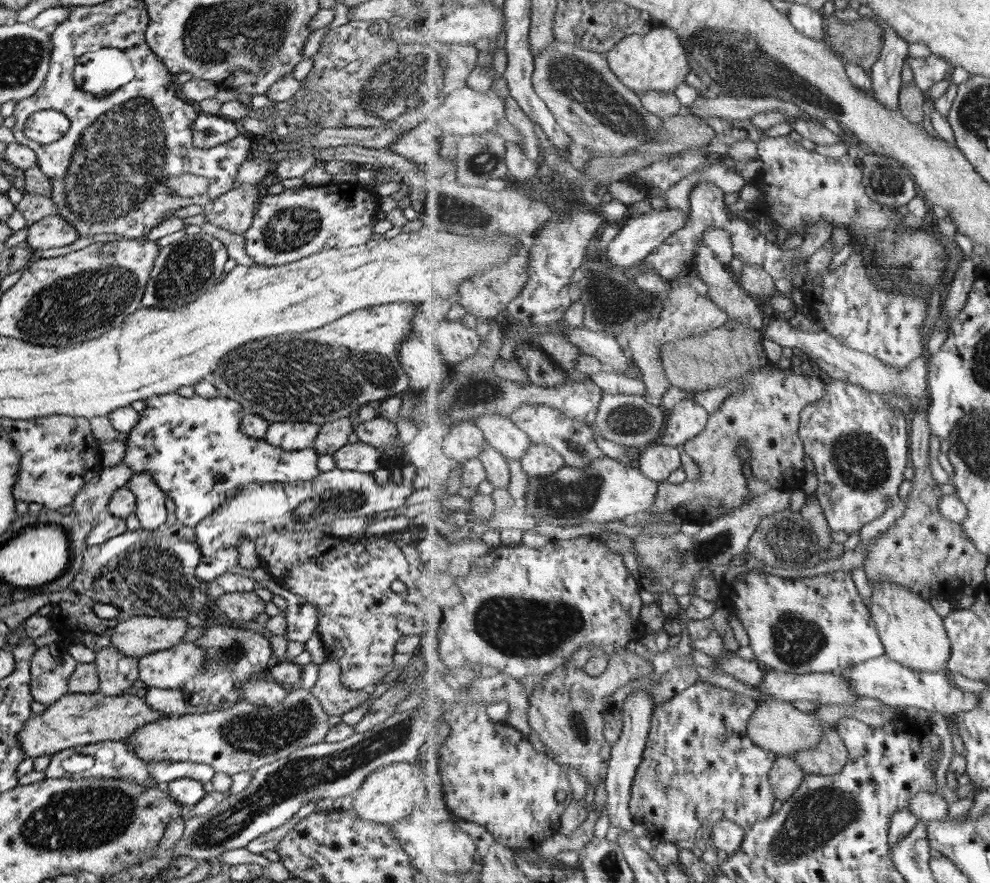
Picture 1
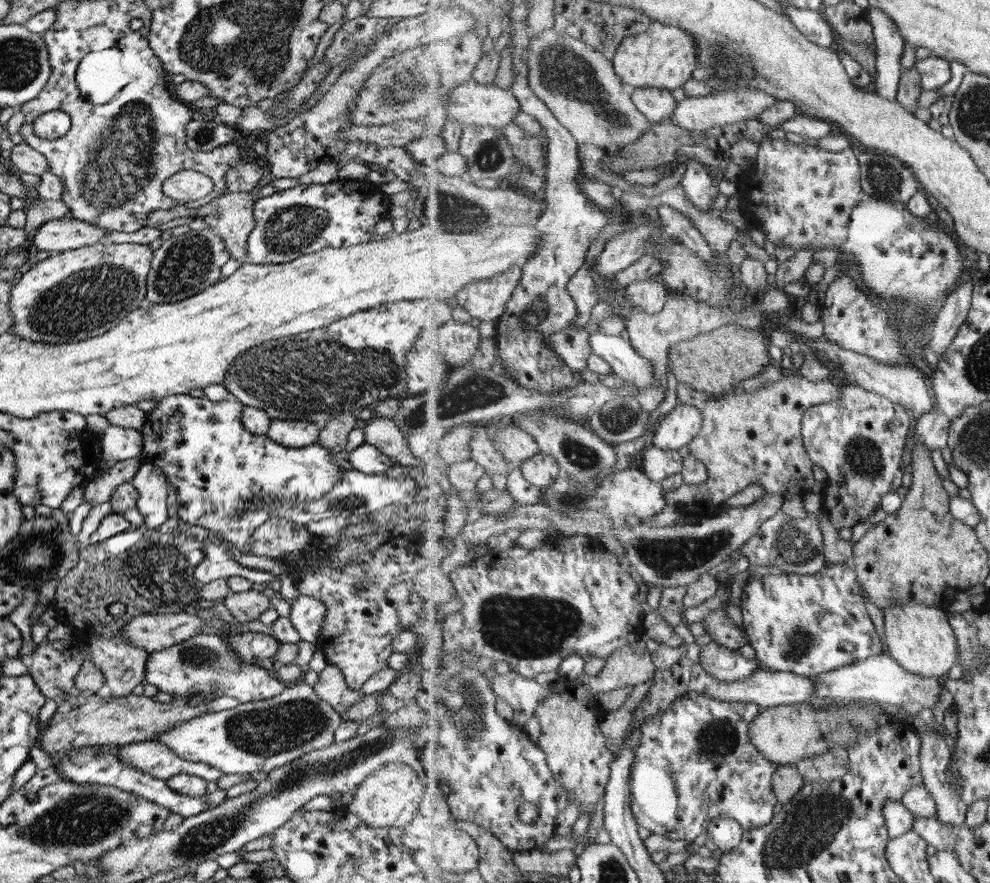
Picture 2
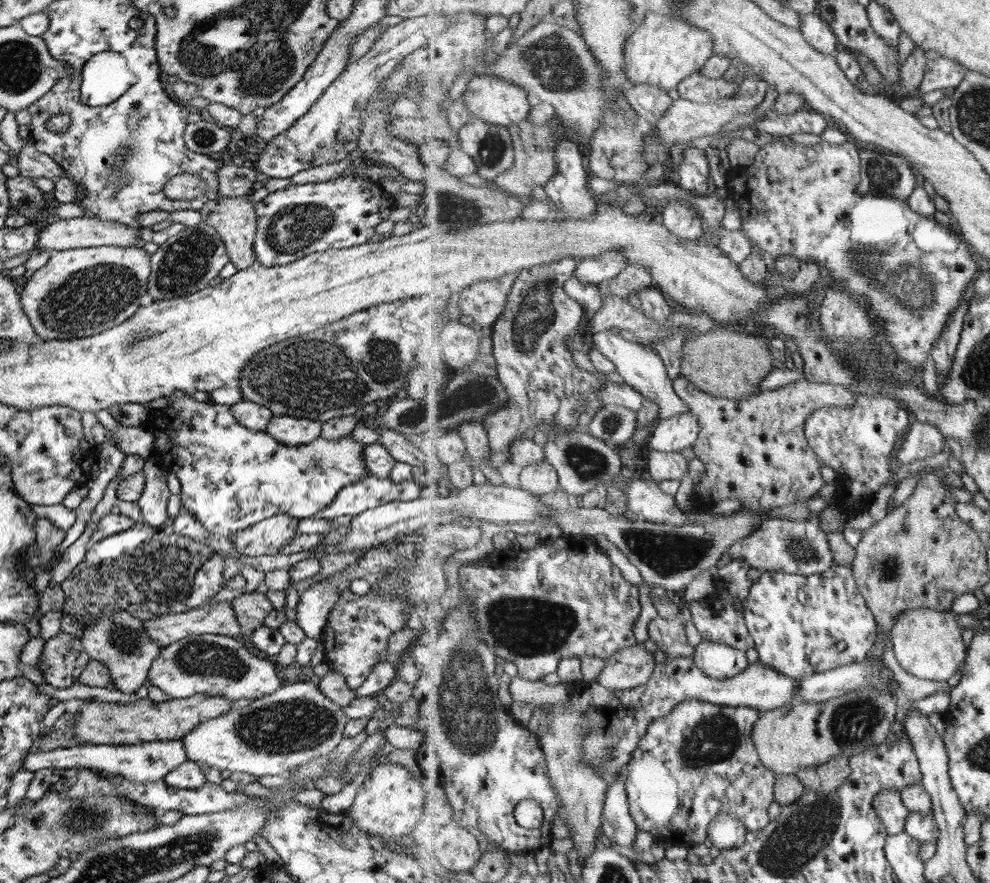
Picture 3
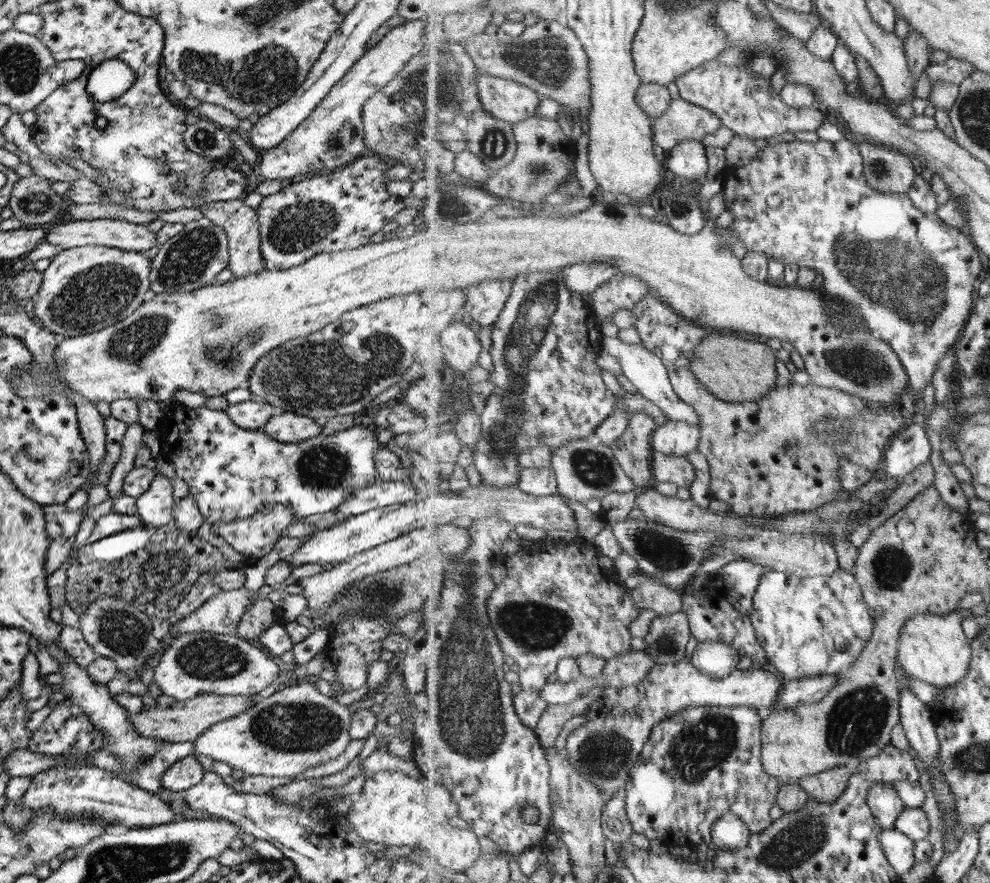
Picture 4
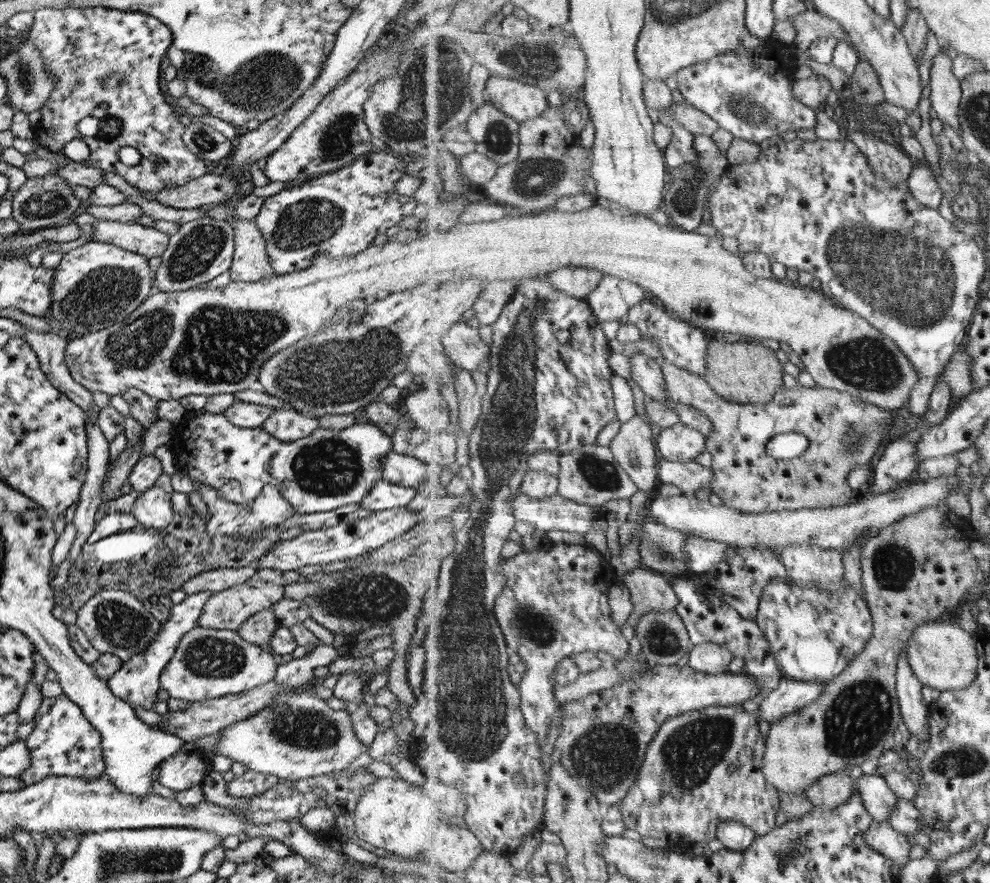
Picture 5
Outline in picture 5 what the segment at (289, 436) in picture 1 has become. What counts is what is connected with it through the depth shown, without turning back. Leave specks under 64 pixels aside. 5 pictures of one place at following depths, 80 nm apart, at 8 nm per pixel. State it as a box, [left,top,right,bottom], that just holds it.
[260,409,318,443]

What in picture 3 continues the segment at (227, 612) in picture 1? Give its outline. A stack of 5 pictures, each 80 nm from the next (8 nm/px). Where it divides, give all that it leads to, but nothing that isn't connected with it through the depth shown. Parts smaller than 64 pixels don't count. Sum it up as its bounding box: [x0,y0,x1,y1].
[230,591,272,634]

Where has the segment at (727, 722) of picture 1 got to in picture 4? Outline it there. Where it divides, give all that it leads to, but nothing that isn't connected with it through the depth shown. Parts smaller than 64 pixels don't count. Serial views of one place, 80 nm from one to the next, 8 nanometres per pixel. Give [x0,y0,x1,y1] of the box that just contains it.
[625,707,781,847]

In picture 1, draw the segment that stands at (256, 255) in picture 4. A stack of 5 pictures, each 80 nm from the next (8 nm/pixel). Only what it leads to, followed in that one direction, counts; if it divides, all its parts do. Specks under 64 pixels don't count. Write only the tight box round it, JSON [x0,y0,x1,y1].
[201,184,259,235]

